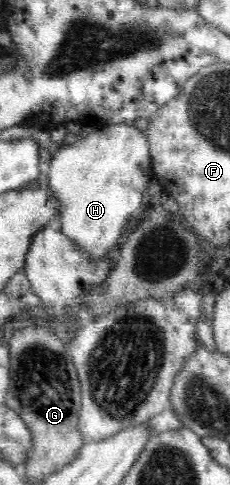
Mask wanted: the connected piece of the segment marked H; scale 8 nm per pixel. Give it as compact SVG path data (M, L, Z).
M133 123L109 124L98 127L91 136L70 139L69 144L61 145L60 149L52 154L46 171L52 196L60 203L56 225L64 235L79 245L81 251L85 251L93 259L117 250L127 218L141 206L143 192L154 176L147 140L146 133L135 128Z

